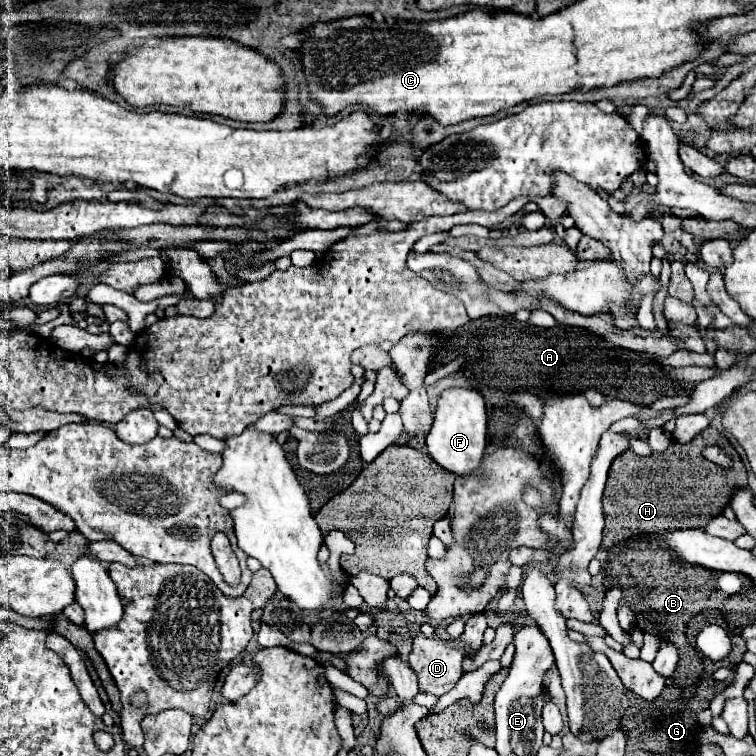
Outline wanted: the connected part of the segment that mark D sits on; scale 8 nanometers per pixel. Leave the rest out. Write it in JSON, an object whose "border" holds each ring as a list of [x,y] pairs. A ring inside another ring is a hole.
{"border":[[[423,634],[413,638],[409,666],[417,674],[419,692],[431,692],[435,696],[447,694],[463,676],[461,662],[463,654],[445,646],[441,638],[427,638]]]}

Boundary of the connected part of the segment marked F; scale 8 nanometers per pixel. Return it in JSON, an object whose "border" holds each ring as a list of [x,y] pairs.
{"border":[[[473,388],[443,390],[433,414],[433,426],[427,434],[429,456],[445,470],[463,476],[479,466],[487,442],[487,410],[483,396]]]}

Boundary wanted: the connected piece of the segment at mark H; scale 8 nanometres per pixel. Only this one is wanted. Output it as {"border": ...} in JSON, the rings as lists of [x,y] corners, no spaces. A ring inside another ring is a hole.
{"border":[[[705,428],[699,432],[691,442],[671,442],[671,446],[657,454],[653,452],[647,458],[637,456],[635,452],[627,450],[615,458],[609,468],[609,478],[603,494],[603,512],[605,512],[605,532],[603,532],[603,546],[611,548],[613,544],[625,542],[631,536],[639,534],[665,534],[673,530],[687,530],[687,528],[705,528],[711,518],[721,514],[721,510],[729,504],[731,492],[743,488],[747,484],[747,470],[729,444],[725,434],[715,428]],[[707,444],[723,446],[731,458],[733,466],[723,470],[707,462],[699,450]]]}

